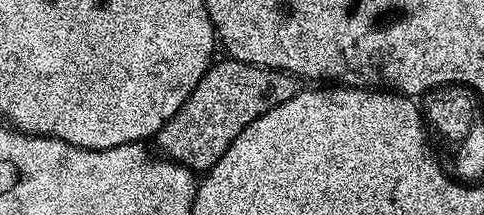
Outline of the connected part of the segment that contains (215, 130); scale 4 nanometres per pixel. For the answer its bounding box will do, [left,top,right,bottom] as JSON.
[155,58,299,172]

